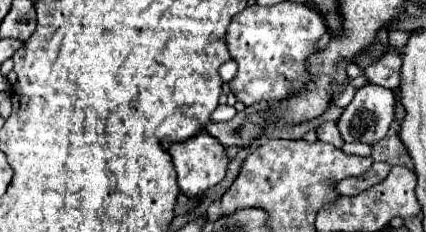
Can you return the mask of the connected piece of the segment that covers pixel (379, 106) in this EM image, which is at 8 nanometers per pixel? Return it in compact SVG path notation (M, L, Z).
M364 85L356 91L352 103L338 119L338 131L346 143L376 143L386 133L394 119L392 91L376 85Z

